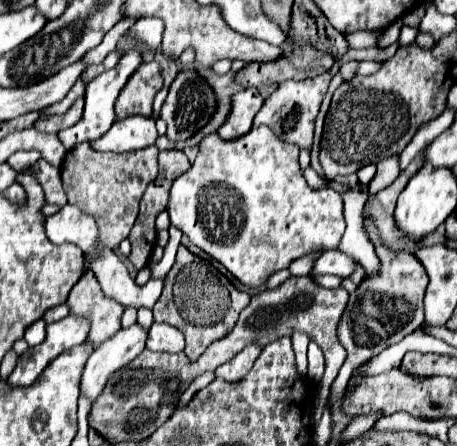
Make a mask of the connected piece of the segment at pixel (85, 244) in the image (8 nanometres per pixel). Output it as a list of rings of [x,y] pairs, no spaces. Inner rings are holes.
[[[69,204],[45,218],[45,232],[47,238],[55,244],[77,244],[83,250],[83,254],[89,254],[97,242],[97,228],[93,216]]]

